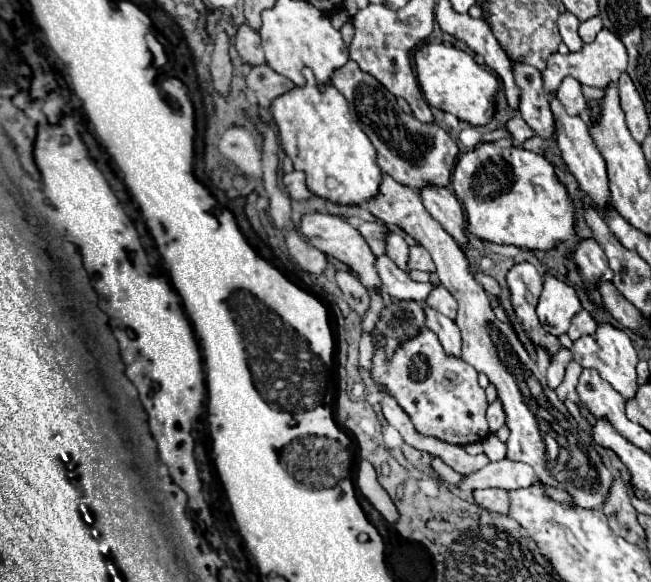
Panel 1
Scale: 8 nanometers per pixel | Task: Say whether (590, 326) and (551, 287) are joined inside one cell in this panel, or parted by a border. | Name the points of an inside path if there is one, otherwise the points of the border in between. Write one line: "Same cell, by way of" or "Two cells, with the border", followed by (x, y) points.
Two cells, with the border (567, 334), (573, 317), (575, 317), (575, 315), (577, 315), (577, 313), (579, 313), (579, 311), (582, 310)

